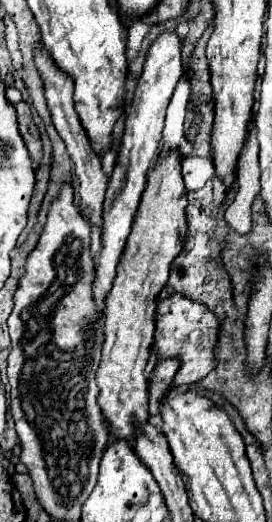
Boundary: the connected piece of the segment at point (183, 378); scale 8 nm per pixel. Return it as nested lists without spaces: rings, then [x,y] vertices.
[[[178,292],[158,304],[158,322],[152,352],[158,358],[178,356],[182,360],[182,366],[174,378],[174,384],[192,386],[206,374],[210,374],[210,370],[216,366],[214,348],[218,344],[218,332],[220,332],[220,320],[216,318],[216,314],[208,310],[204,304],[198,304]]]

